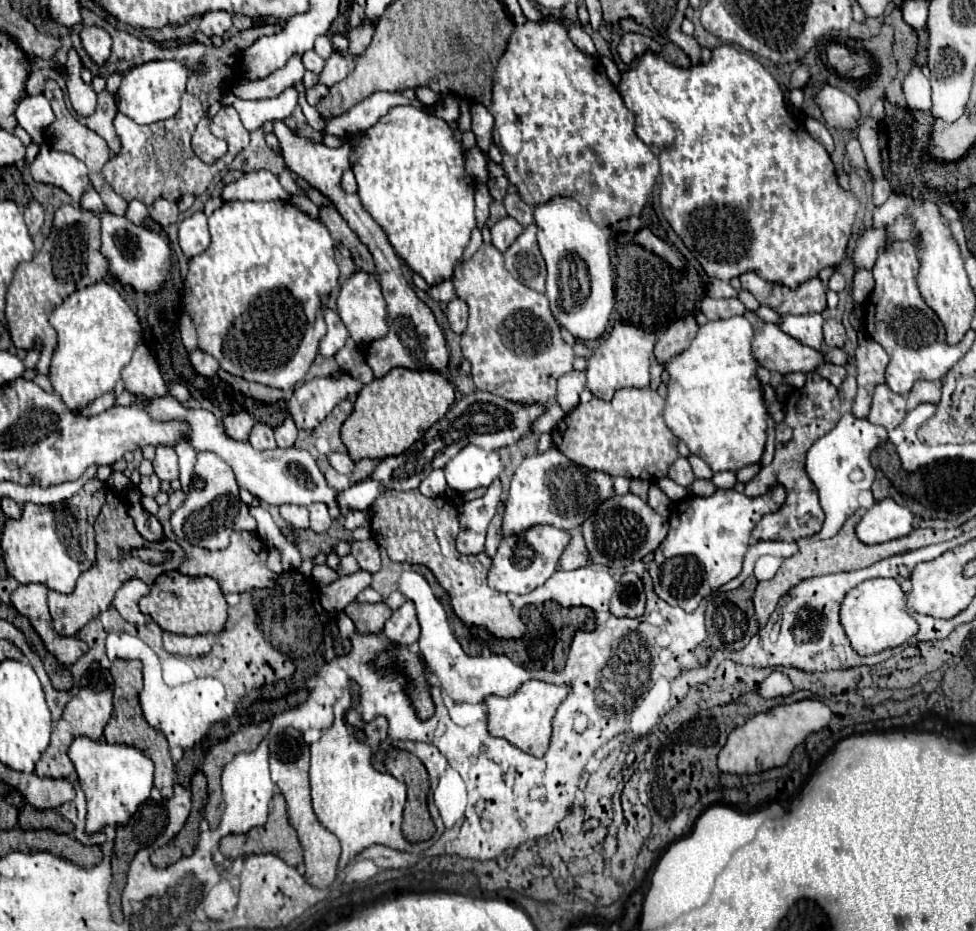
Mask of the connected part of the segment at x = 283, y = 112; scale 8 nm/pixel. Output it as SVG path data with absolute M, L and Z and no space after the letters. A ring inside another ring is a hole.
M287 88L275 98L251 100L251 102L237 98L233 92L227 92L227 94L223 94L223 102L233 104L233 108L241 116L243 126L249 132L255 132L267 120L285 120L287 116L291 116L291 112L297 106L297 92L295 92L295 88Z

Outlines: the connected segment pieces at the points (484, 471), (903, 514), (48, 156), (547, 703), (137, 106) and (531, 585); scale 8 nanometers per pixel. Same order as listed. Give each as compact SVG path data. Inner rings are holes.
M465 446L457 456L453 456L445 466L447 484L453 490L469 492L479 486L489 486L499 478L503 462L493 450L483 450L479 446Z
M893 498L875 502L873 508L865 512L861 522L855 526L857 538L865 544L881 544L913 530L913 514L905 506L899 506Z
M47 144L39 146L39 154L31 162L31 174L37 182L63 188L75 202L91 188L87 166L73 154L53 150Z
M531 680L523 684L513 696L485 698L491 734L507 738L511 744L519 746L521 750L527 750L527 754L535 754L537 758L541 758L547 752L551 742L553 716L569 692L571 692L569 684L549 684L543 680Z
M153 60L141 66L131 68L119 86L115 96L117 110L135 120L137 124L151 124L157 120L167 120L175 116L181 108L181 96L185 92L185 84L191 76L191 70L177 60Z
M541 524L531 526L521 534L503 536L489 568L489 586L505 594L527 594L535 590L535 586L541 586L559 568L559 554L565 550L569 538L569 532Z

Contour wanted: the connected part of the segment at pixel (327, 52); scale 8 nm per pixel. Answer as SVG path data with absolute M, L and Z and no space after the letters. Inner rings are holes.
M319 36L317 40L315 40L315 48L313 48L321 58L329 58L331 56L331 52L333 52L333 48L331 48L331 42L325 38L325 36Z

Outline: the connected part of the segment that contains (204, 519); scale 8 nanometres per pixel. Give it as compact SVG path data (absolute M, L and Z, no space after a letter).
M199 452L193 480L191 480L191 492L183 506L175 510L171 516L171 528L179 540L187 540L193 546L209 548L209 550L223 550L229 546L229 536L235 530L247 530L255 532L257 522L249 516L247 506L239 498L239 486L235 482L235 474L227 462L223 462L213 452Z

